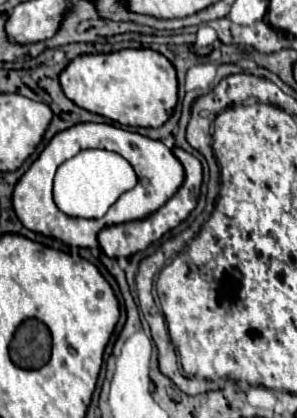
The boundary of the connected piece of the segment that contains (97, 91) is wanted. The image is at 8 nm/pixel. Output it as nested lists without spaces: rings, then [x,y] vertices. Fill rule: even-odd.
[[[126,48],[110,54],[82,54],[76,56],[60,74],[60,86],[64,94],[80,108],[106,116],[114,122],[120,122],[122,126],[144,126],[144,128],[158,128],[162,126],[170,114],[174,112],[174,106],[178,102],[178,80],[176,70],[170,64],[166,56],[162,56],[156,50],[150,48]]]

